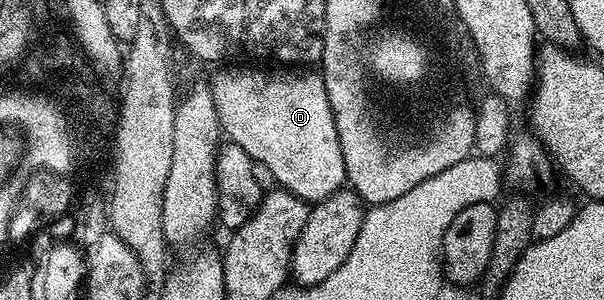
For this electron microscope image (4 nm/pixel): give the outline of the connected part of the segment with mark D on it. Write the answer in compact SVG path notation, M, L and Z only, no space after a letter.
M226 69L212 80L214 102L218 112L221 132L244 151L259 166L262 165L275 177L281 188L295 193L301 201L317 203L347 184L344 155L340 151L340 139L336 135L336 123L332 107L328 103L328 91L318 71L282 71L269 73L266 69Z

